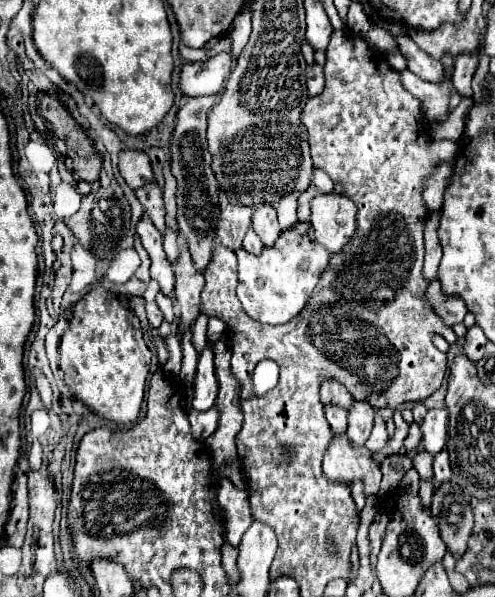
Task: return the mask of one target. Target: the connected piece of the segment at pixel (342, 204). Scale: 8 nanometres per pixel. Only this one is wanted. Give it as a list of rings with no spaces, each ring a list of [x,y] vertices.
[[[321,194],[311,200],[311,226],[315,240],[331,254],[341,252],[355,232],[357,208],[341,194]]]

